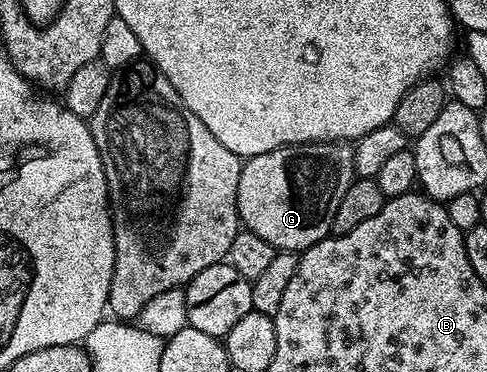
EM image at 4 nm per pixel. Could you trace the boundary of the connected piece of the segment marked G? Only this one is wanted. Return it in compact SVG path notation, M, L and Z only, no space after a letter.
M306 143L294 147L279 147L270 153L249 155L243 160L238 177L238 213L243 230L258 233L258 237L270 241L277 252L291 251L302 253L318 241L328 238L332 230L334 213L342 202L346 189L350 189L353 179L357 178L354 169L353 144L343 143Z

